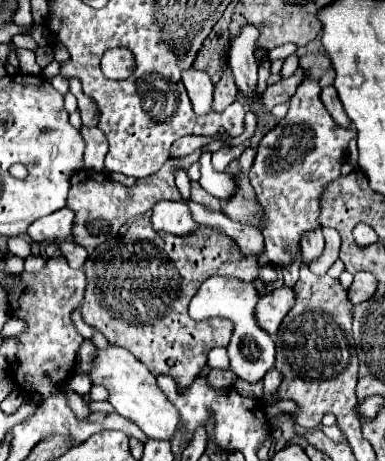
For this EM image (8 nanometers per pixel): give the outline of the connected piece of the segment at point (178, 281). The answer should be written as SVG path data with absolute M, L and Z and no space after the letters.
M141 217L131 223L127 233L113 237L111 241L105 241L89 253L89 259L83 265L83 271L87 275L87 289L81 305L83 321L99 329L109 343L125 345L153 375L163 373L173 377L179 389L183 391L191 387L191 381L195 381L195 377L203 371L207 363L207 353L213 347L225 347L233 331L233 323L225 319L209 319L201 323L193 321L187 315L191 297L197 293L199 285L211 275L235 275L243 281L255 281L259 273L255 261L257 255L245 257L239 251L237 243L217 229L199 227L191 235L177 237L155 231L151 227L151 219Z

